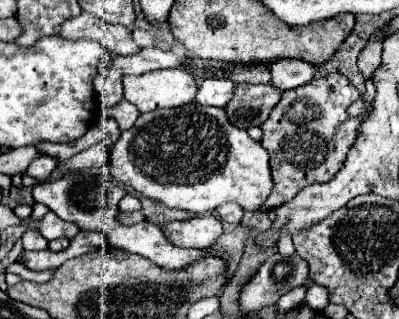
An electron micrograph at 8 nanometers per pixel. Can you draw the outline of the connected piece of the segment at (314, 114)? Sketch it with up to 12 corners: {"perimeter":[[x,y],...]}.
{"perimeter":[[340,73],[284,91],[262,123],[264,209],[344,165],[360,97]]}

